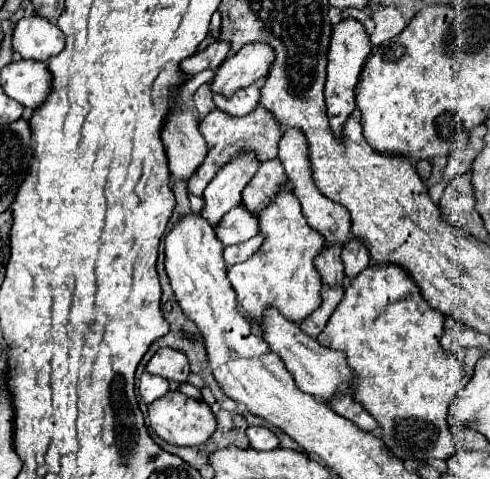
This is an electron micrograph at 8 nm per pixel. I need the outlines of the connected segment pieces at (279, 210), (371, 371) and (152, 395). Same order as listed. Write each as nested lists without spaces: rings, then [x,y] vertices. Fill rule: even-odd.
[[[288,183],[282,185],[276,197],[258,213],[258,223],[264,237],[262,247],[250,259],[228,267],[228,279],[236,291],[238,305],[252,321],[258,321],[262,311],[272,305],[286,319],[300,323],[320,305],[322,281],[314,259],[324,249],[324,239],[306,223],[302,207]]]
[[[380,265],[364,269],[356,279],[346,285],[344,299],[328,319],[324,331],[318,335],[318,343],[328,349],[338,349],[346,355],[350,369],[354,371],[352,397],[378,421],[390,455],[396,459],[414,459],[428,463],[436,459],[450,459],[460,449],[460,437],[456,437],[446,421],[446,409],[454,397],[466,387],[468,377],[462,373],[462,363],[448,357],[442,351],[440,337],[444,331],[444,315],[428,307],[420,289],[410,275],[398,265]]]
[[[142,373],[138,391],[140,391],[144,403],[152,403],[154,399],[164,397],[164,395],[170,391],[170,385],[168,385],[168,381],[166,381],[164,377],[150,375],[150,373]]]

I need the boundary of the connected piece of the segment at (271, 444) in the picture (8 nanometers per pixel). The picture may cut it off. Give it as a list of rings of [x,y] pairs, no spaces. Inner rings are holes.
[[[248,427],[248,439],[250,439],[250,447],[256,451],[272,451],[278,447],[278,437],[266,429],[266,427]]]

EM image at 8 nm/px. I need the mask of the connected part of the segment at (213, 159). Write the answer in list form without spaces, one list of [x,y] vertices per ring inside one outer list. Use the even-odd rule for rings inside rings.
[[[260,105],[252,113],[248,113],[244,117],[232,117],[232,115],[226,115],[224,111],[214,109],[214,111],[210,111],[200,121],[200,133],[206,139],[208,153],[206,153],[204,163],[198,167],[198,171],[194,171],[194,175],[188,179],[188,193],[192,193],[192,195],[202,195],[202,191],[212,181],[212,177],[216,175],[216,171],[220,169],[220,165],[224,165],[226,161],[230,161],[240,149],[244,149],[244,147],[254,149],[256,155],[258,155],[258,159],[268,161],[268,159],[274,159],[278,155],[278,143],[282,139],[280,125]]]

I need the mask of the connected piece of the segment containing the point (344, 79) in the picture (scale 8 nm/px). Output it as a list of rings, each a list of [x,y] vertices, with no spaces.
[[[342,19],[332,27],[332,37],[330,37],[330,47],[328,47],[328,79],[326,79],[326,105],[328,105],[328,117],[330,117],[330,127],[334,135],[338,137],[342,131],[344,121],[352,115],[356,109],[356,85],[362,67],[366,65],[366,59],[370,55],[372,47],[368,41],[368,35],[356,19]]]

